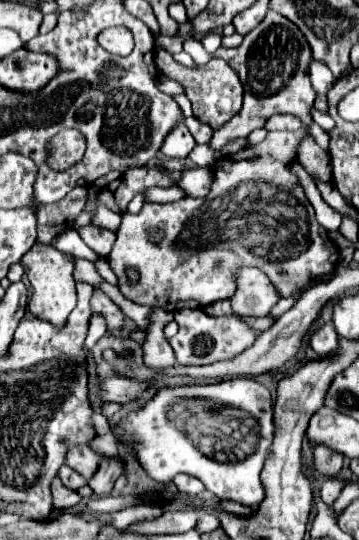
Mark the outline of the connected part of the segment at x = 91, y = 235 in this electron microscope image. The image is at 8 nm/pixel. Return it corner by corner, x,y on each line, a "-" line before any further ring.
87,225
78,231
82,240
100,257
107,257
115,242
115,232
95,225

